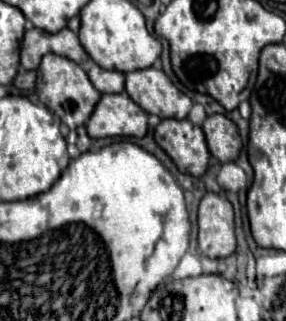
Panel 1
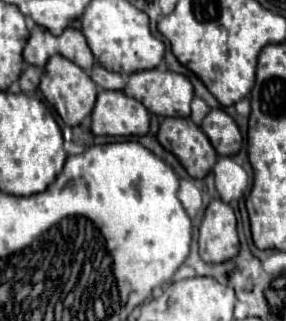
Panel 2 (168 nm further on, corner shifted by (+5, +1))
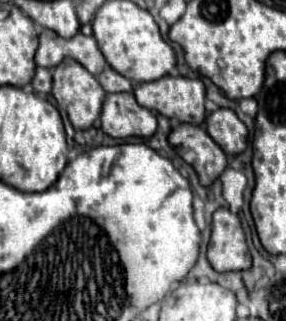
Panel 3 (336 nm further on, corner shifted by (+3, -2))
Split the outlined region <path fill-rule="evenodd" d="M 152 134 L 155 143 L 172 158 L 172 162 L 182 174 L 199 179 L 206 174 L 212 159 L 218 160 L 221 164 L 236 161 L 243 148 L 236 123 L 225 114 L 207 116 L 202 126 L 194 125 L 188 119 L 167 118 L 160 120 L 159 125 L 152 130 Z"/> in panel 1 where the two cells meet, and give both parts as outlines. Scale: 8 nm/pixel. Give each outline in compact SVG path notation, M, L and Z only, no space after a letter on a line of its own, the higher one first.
M225 114L207 116L201 126L212 159L221 164L236 161L243 148L236 123Z
M167 118L160 120L152 134L182 174L199 179L206 174L212 156L201 126L188 119Z

